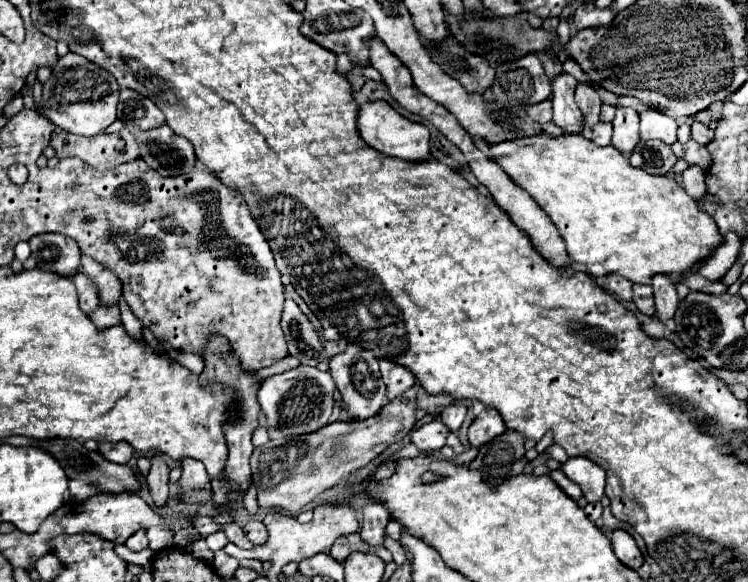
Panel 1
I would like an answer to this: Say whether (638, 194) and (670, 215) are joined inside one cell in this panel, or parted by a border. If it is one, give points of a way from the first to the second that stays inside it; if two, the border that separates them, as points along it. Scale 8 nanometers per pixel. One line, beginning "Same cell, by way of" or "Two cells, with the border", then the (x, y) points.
Same cell, by way of (655, 196)

